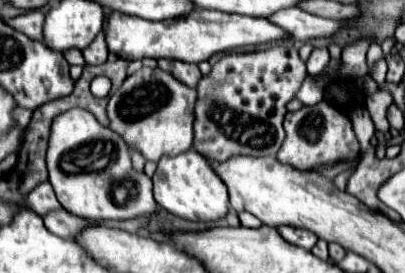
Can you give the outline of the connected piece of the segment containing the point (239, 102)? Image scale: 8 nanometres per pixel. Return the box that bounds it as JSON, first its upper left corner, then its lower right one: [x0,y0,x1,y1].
[193,45,305,161]

